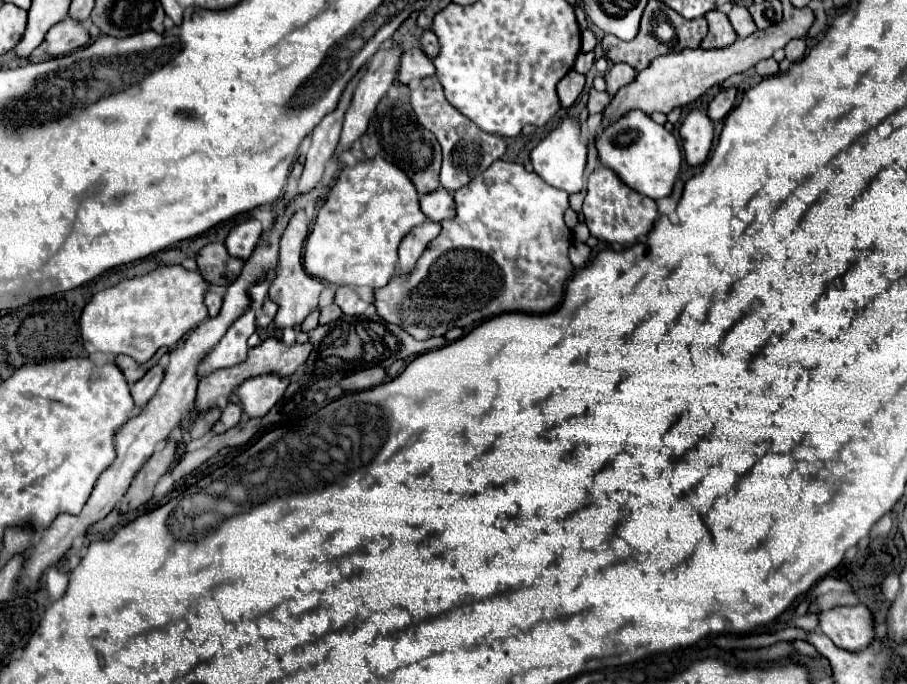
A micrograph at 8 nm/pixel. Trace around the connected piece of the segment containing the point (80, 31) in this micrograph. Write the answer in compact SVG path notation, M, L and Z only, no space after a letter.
M67 17L65 21L53 25L45 35L45 53L51 57L63 57L85 47L87 43L89 33L85 31L85 25Z

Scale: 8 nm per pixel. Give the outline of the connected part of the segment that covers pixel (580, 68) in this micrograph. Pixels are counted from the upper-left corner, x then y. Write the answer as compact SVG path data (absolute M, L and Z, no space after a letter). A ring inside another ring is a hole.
M593 51L581 53L581 55L577 57L577 61L575 61L575 71L577 71L577 73L587 73L587 71L593 67L593 63L595 63L595 53L593 53Z

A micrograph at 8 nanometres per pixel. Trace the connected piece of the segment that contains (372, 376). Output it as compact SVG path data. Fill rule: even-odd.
M369 367L369 369L343 377L343 381L339 381L339 385L343 391L365 391L375 385L381 385L383 381L385 381L385 369Z

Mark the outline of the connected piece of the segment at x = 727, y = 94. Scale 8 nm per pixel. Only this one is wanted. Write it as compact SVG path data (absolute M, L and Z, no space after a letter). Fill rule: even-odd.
M729 87L725 91L721 91L711 103L709 103L709 117L713 121L721 121L731 109L733 109L733 103L735 103L735 97L737 97L737 89L735 87Z

